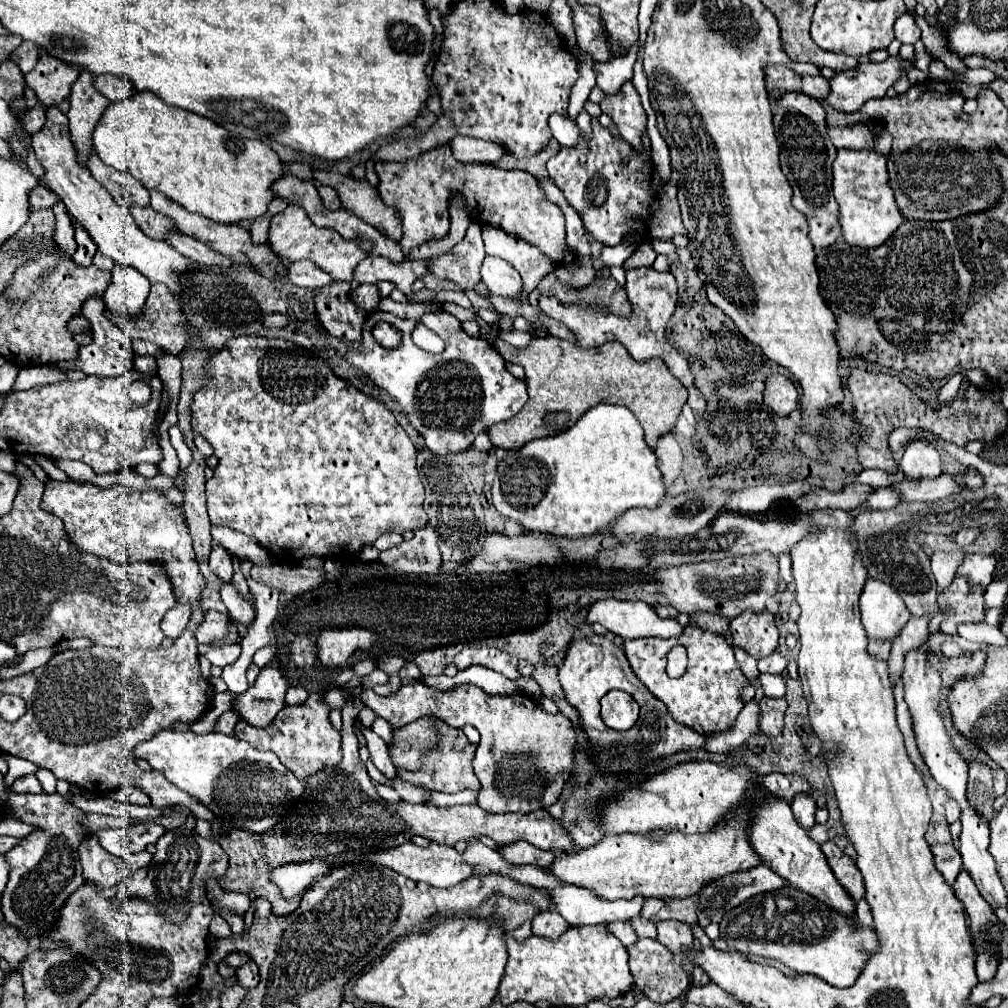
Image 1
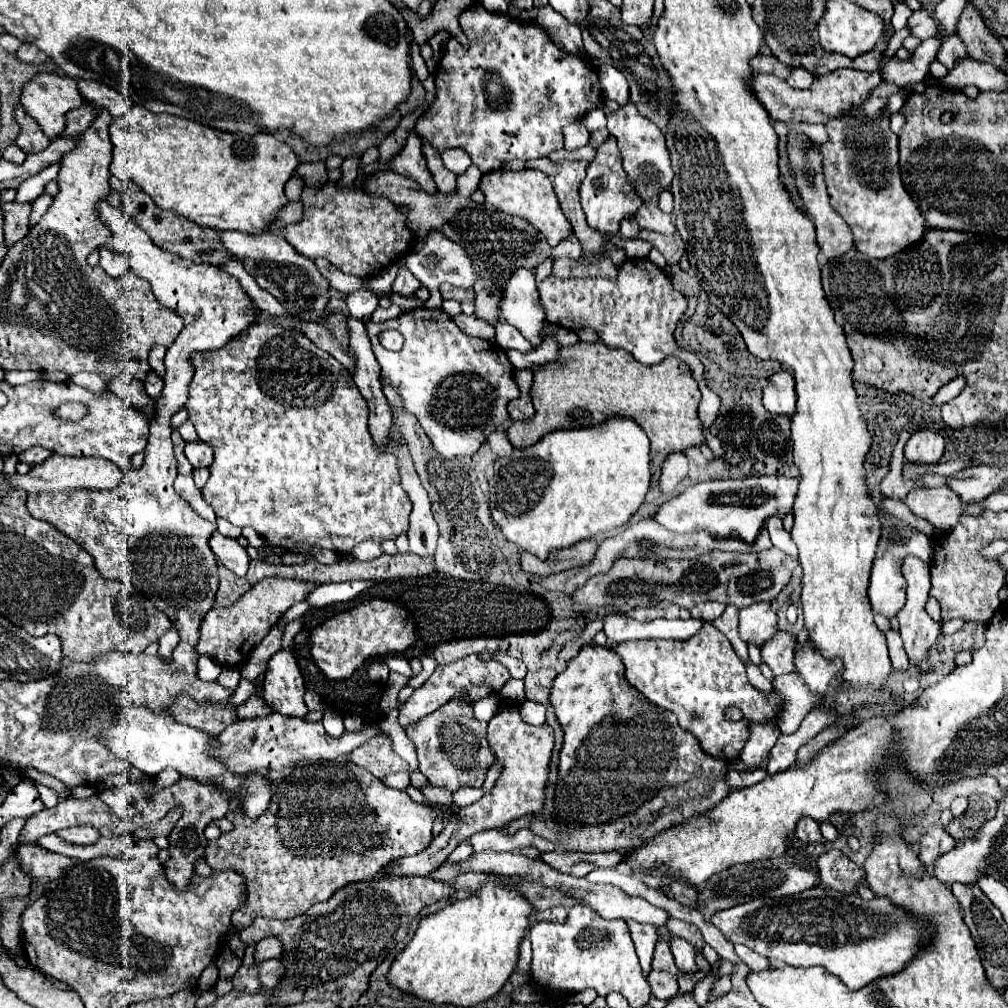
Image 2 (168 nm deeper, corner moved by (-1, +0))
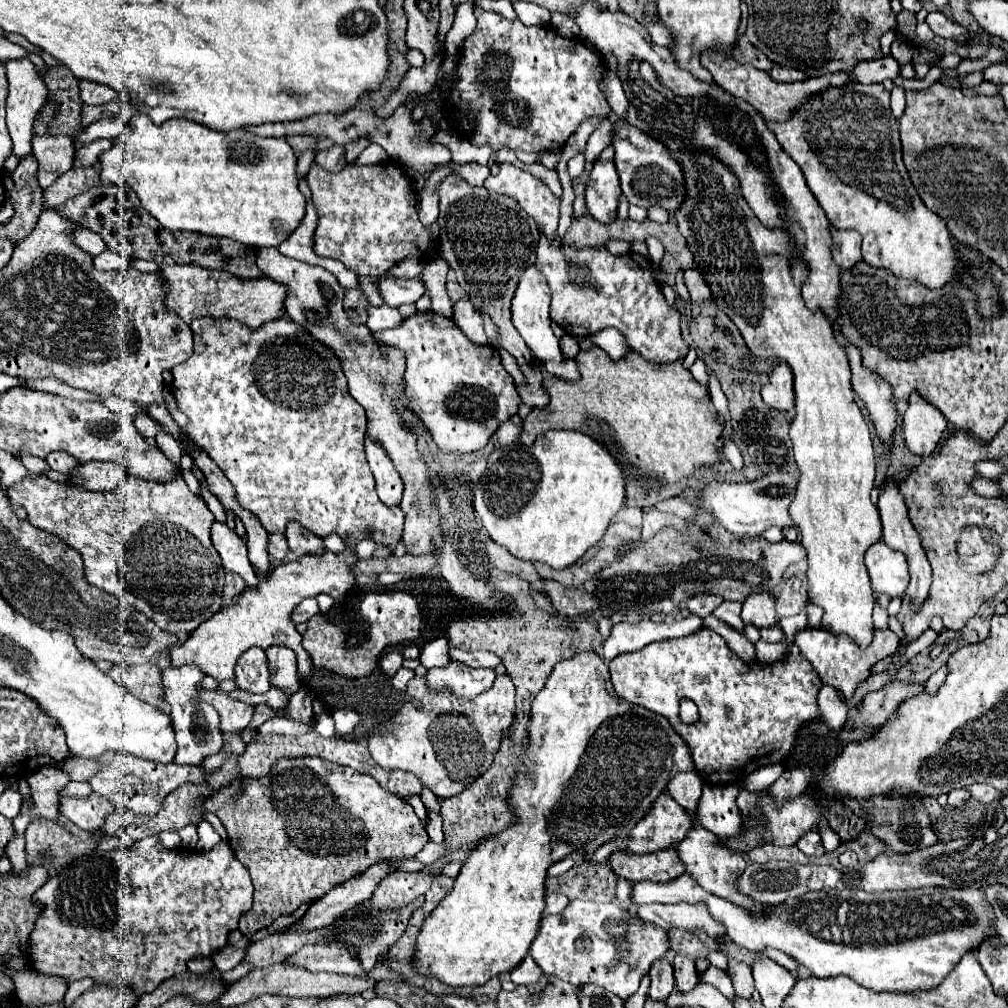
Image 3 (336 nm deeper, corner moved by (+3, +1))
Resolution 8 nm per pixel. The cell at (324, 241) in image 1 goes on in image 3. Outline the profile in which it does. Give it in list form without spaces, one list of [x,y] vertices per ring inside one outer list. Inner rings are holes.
[[[400,163],[346,165],[340,173],[326,173],[318,165],[306,175],[312,201],[318,211],[314,251],[322,257],[342,261],[358,275],[384,275],[404,257],[428,259],[436,249],[438,225],[424,229],[418,221],[416,191]]]

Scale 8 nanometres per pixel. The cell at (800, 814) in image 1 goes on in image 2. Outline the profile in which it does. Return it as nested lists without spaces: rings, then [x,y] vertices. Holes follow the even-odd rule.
[[[800,818],[796,826],[796,838],[802,844],[824,844],[826,842],[820,834],[820,826],[812,818]]]

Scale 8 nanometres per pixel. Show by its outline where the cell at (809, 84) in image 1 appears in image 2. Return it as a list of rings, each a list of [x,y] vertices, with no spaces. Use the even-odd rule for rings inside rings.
[[[794,68],[792,74],[790,74],[790,78],[788,78],[788,84],[794,86],[794,88],[808,88],[812,84],[812,80],[814,80],[814,76],[808,70]]]

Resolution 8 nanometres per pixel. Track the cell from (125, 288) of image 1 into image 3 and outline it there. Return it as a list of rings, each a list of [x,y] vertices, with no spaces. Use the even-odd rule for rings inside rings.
[[[78,229],[74,235],[74,243],[90,255],[100,255],[102,251],[106,251],[106,243],[102,241],[102,237],[92,233],[90,229]]]

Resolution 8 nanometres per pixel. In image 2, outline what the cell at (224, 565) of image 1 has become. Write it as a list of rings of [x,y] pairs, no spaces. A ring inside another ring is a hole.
[[[216,532],[210,538],[210,548],[216,554],[220,564],[224,564],[228,570],[232,570],[238,576],[246,576],[248,564],[250,564],[250,556],[246,552],[246,546],[240,540],[226,538],[220,532]]]

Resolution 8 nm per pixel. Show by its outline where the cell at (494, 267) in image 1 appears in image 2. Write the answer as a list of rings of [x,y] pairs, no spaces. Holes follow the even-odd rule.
[[[520,268],[510,276],[504,288],[504,298],[500,302],[500,312],[502,312],[502,318],[508,324],[512,324],[516,330],[520,330],[520,334],[534,348],[542,344],[540,332],[544,326],[546,314],[544,314],[544,306],[540,304],[534,272]]]

